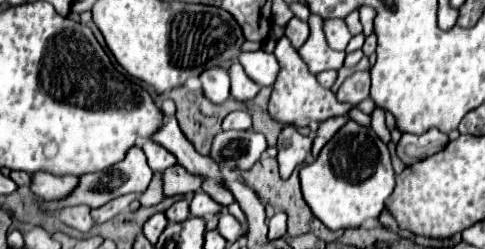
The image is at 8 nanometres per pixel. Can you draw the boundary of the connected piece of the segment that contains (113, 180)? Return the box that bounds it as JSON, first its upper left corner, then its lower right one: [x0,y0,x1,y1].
[42,147,154,211]

